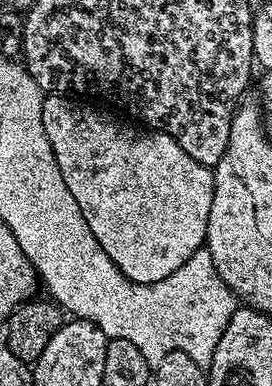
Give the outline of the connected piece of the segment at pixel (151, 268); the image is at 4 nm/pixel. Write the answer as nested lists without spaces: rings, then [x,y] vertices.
[[[69,94],[46,95],[43,102],[43,130],[47,130],[47,142],[51,142],[55,162],[59,162],[59,174],[63,174],[63,182],[67,182],[67,190],[71,190],[75,202],[79,202],[79,210],[83,210],[83,218],[87,218],[87,226],[91,226],[91,234],[95,234],[95,242],[99,242],[107,258],[111,258],[111,262],[115,262],[117,269],[131,282],[154,284],[167,278],[167,274],[175,274],[175,270],[179,270],[179,266],[183,266],[183,262],[187,262],[191,254],[198,252],[205,244],[207,226],[211,218],[214,169],[195,162],[195,158],[191,158],[191,154],[187,154],[187,150],[183,150],[183,146],[179,146],[179,142],[175,142],[175,138],[171,138],[165,132],[156,130],[136,132],[133,128],[124,128],[123,125],[116,124],[111,117],[104,116],[93,108],[73,108],[73,100],[74,97]]]

